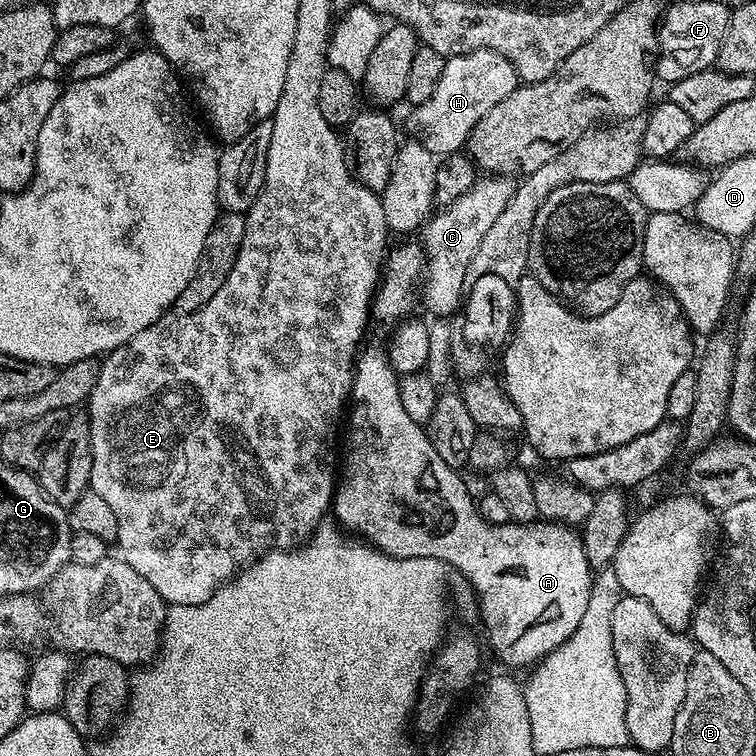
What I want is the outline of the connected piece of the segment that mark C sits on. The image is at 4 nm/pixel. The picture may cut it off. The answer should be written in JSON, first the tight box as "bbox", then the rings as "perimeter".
{"bbox":[422,175,514,316],"perimeter":[[[485,175],[477,179],[472,188],[466,190],[466,194],[462,194],[462,198],[437,211],[423,225],[425,228],[422,247],[430,271],[422,286],[422,304],[425,304],[434,315],[448,316],[456,307],[456,311],[461,307],[466,296],[463,290],[466,268],[470,265],[470,260],[478,250],[478,246],[482,244],[482,238],[485,237],[490,226],[497,221],[498,214],[506,209],[513,189],[514,184],[511,179]]]}

